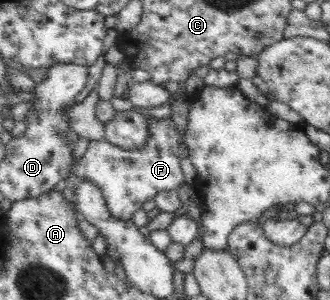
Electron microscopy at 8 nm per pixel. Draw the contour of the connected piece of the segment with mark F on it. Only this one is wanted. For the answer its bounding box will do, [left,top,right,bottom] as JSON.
[74,113,184,223]

